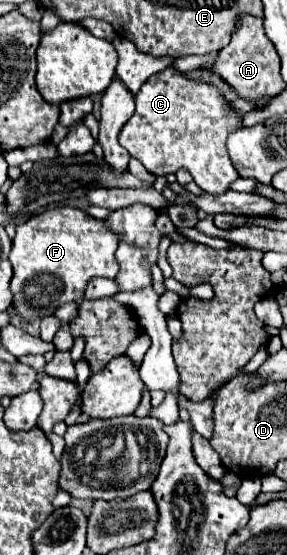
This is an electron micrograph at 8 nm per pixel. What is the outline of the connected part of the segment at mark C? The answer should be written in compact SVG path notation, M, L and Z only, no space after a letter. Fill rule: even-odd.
M178 68L152 74L134 96L136 110L120 130L120 144L138 158L148 172L188 170L194 182L208 194L224 194L238 180L238 172L228 156L226 140L242 128L244 114L226 102L220 90L204 80L190 78Z

